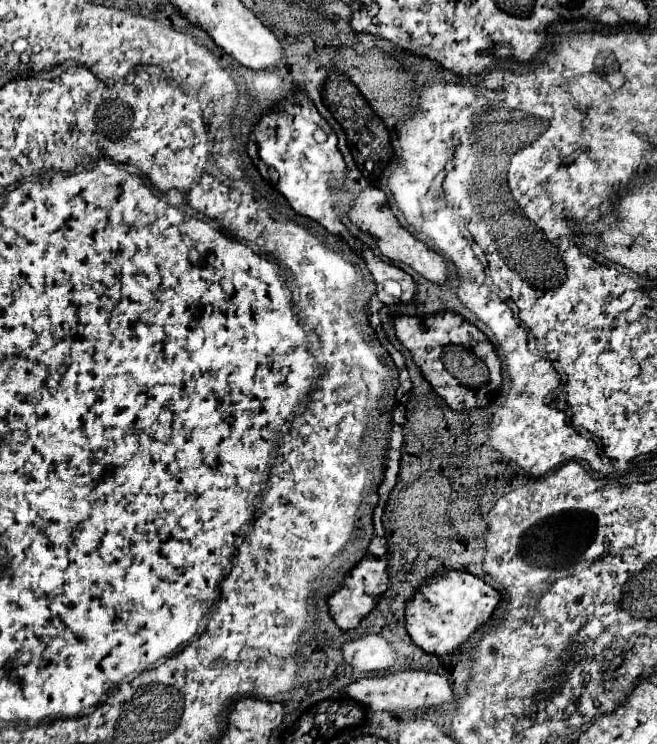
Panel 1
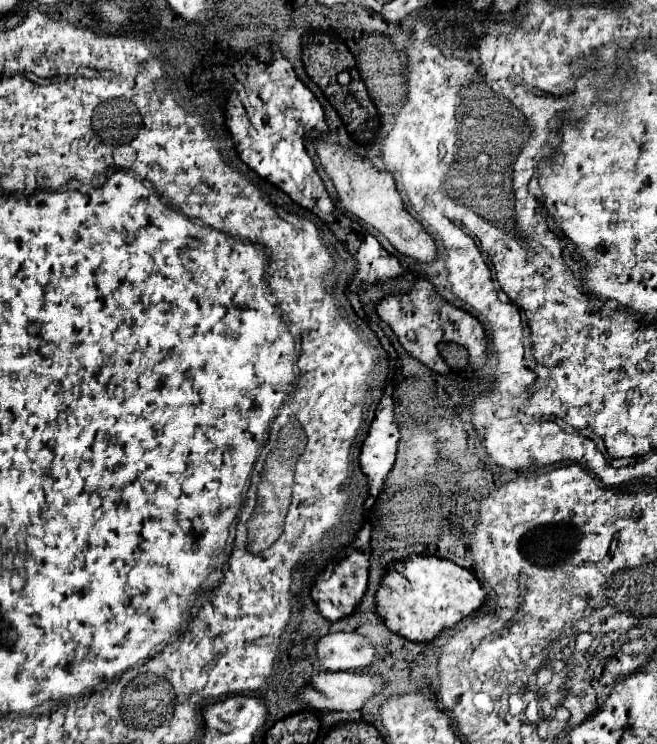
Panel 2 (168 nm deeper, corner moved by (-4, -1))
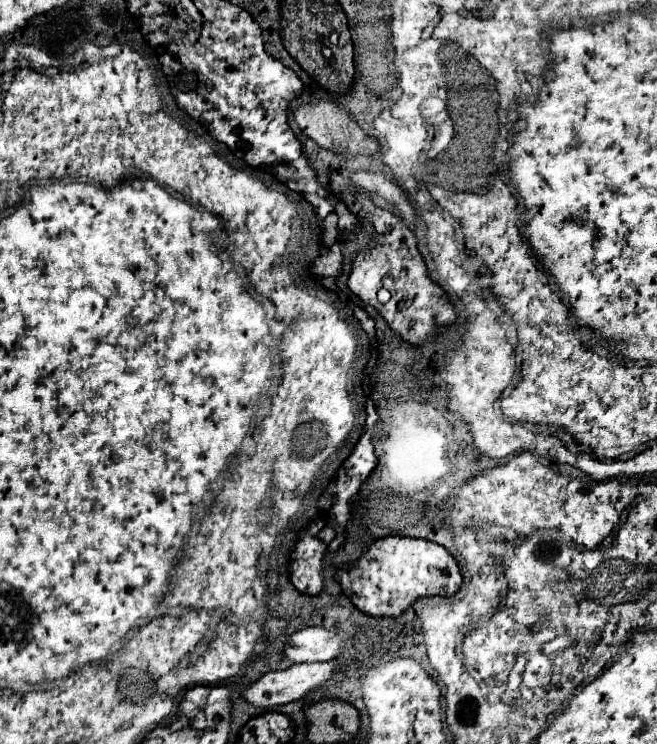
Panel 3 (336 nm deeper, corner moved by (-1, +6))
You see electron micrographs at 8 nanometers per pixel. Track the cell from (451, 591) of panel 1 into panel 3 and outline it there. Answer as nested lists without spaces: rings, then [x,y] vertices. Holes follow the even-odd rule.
[[[382,537],[370,543],[358,563],[334,573],[342,593],[368,615],[398,617],[420,597],[446,597],[460,589],[462,575],[456,559],[440,545],[414,537]]]

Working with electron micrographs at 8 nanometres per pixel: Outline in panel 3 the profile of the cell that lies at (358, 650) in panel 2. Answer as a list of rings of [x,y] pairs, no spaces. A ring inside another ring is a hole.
[[[308,627],[290,635],[284,645],[284,655],[290,663],[316,663],[316,661],[330,661],[332,655],[342,651],[342,641],[336,633]]]

